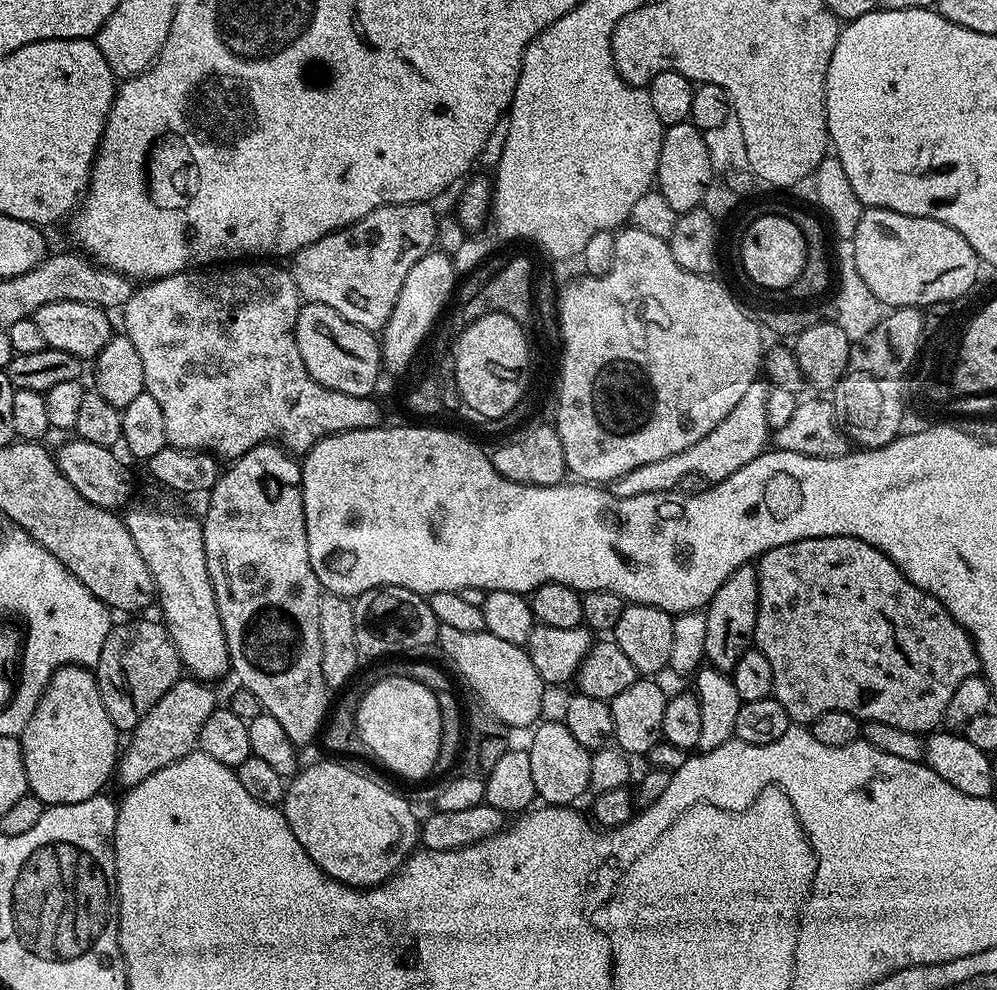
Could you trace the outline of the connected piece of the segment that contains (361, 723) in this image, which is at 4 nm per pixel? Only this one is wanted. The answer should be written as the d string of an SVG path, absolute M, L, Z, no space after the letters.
M393 674L393 676L384 676L377 684L372 684L364 692L364 697L360 700L360 705L356 708L356 728L360 731L360 740L389 768L392 772L397 772L400 776L405 776L408 780L424 780L428 775L433 775L436 772L436 763L438 762L438 750L440 749L440 743L444 737L444 715L440 709L440 703L436 697L435 691L425 681L414 680L411 676L401 676L399 674Z

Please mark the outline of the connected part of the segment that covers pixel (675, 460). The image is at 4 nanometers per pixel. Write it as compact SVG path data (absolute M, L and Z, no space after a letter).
M758 378L752 383L750 390L742 394L742 402L738 402L738 406L734 406L734 410L714 430L710 430L706 438L698 438L694 446L686 446L686 450L678 454L670 454L670 458L662 458L658 462L646 462L646 466L629 470L627 474L622 474L617 480L611 481L610 491L617 498L634 498L634 494L654 494L676 490L686 474L701 475L709 485L730 478L734 470L742 470L746 462L754 462L754 458L758 458L769 447L768 403L771 393L769 381Z

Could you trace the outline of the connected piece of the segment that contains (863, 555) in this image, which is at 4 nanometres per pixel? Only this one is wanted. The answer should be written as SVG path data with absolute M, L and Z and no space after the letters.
M819 536L809 540L790 542L786 546L778 546L764 553L755 565L758 574L758 622L756 623L756 639L754 647L766 654L770 661L770 670L774 670L774 686L772 696L786 710L789 721L796 726L811 725L818 714L827 714L830 710L842 710L846 714L854 714L861 722L873 720L876 724L885 724L888 728L897 728L900 732L924 732L928 734L937 727L939 720L946 717L946 706L950 706L950 698L954 698L954 690L966 682L966 678L977 675L981 671L980 659L976 653L976 641L968 635L964 627L946 610L946 606L938 598L924 592L899 566L882 550L870 546L853 536Z

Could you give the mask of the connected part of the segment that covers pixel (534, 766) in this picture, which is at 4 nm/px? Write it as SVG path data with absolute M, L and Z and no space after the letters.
M559 719L546 720L535 725L534 731L531 733L531 735L533 734L532 741L526 744L526 751L530 754L530 770L534 774L534 790L545 805L569 807L577 803L575 800L583 792L585 794L589 791L590 764L593 753L586 746L582 746L582 742L577 742L574 734L570 734L570 730Z

